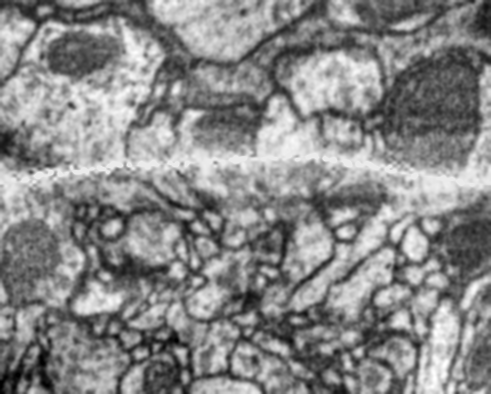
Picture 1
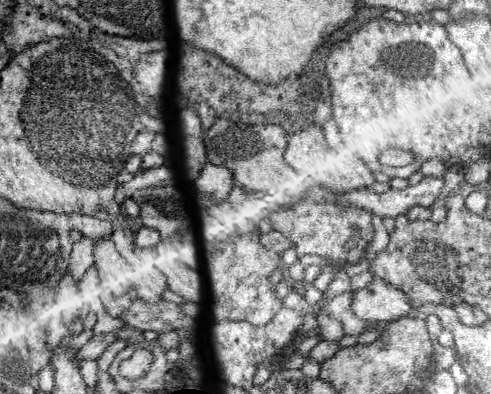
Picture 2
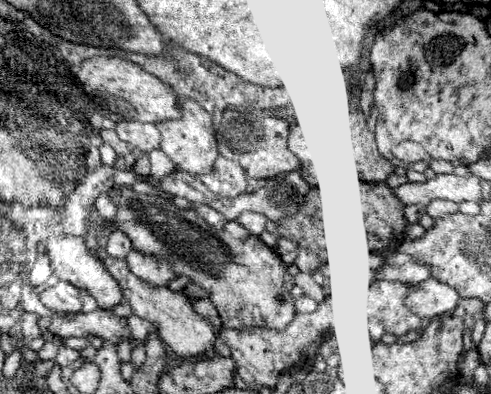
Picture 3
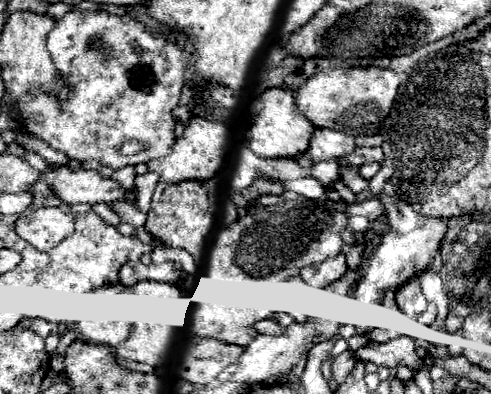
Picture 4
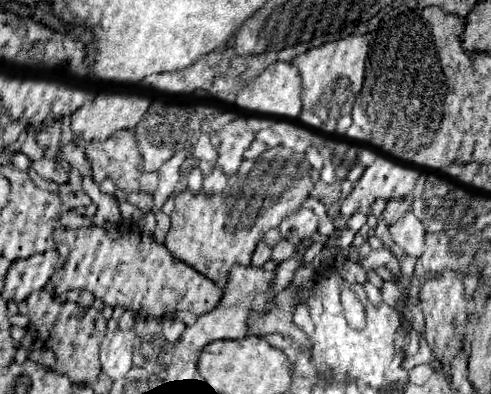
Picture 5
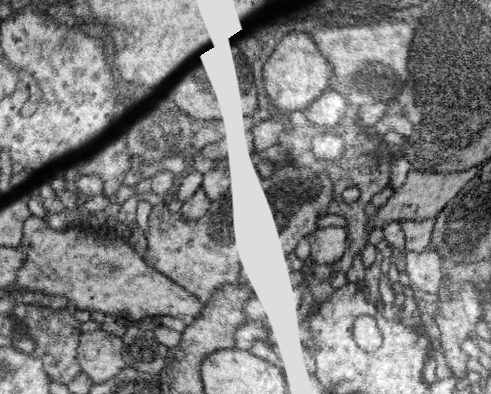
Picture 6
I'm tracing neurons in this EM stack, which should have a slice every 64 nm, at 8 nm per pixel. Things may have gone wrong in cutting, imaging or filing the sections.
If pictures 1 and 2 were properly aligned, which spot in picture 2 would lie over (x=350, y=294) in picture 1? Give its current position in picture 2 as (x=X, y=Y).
(x=151, y=285)

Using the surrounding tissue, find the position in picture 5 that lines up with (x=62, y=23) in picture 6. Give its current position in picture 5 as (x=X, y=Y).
(x=33, y=29)

